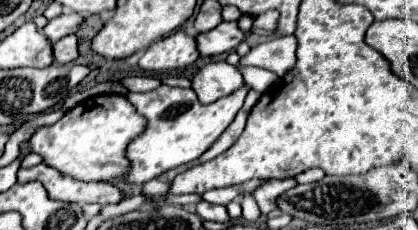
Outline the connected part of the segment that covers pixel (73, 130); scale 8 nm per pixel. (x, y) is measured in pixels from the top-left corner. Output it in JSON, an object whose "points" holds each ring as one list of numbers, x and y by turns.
{"points":[[101,94,93,96,73,110,65,112,65,116,51,124,39,128,31,142,33,152,43,156,43,162,85,182,109,182,125,174,125,144,141,132,145,126,145,118,137,114,137,110,129,104,129,100,121,94]]}

